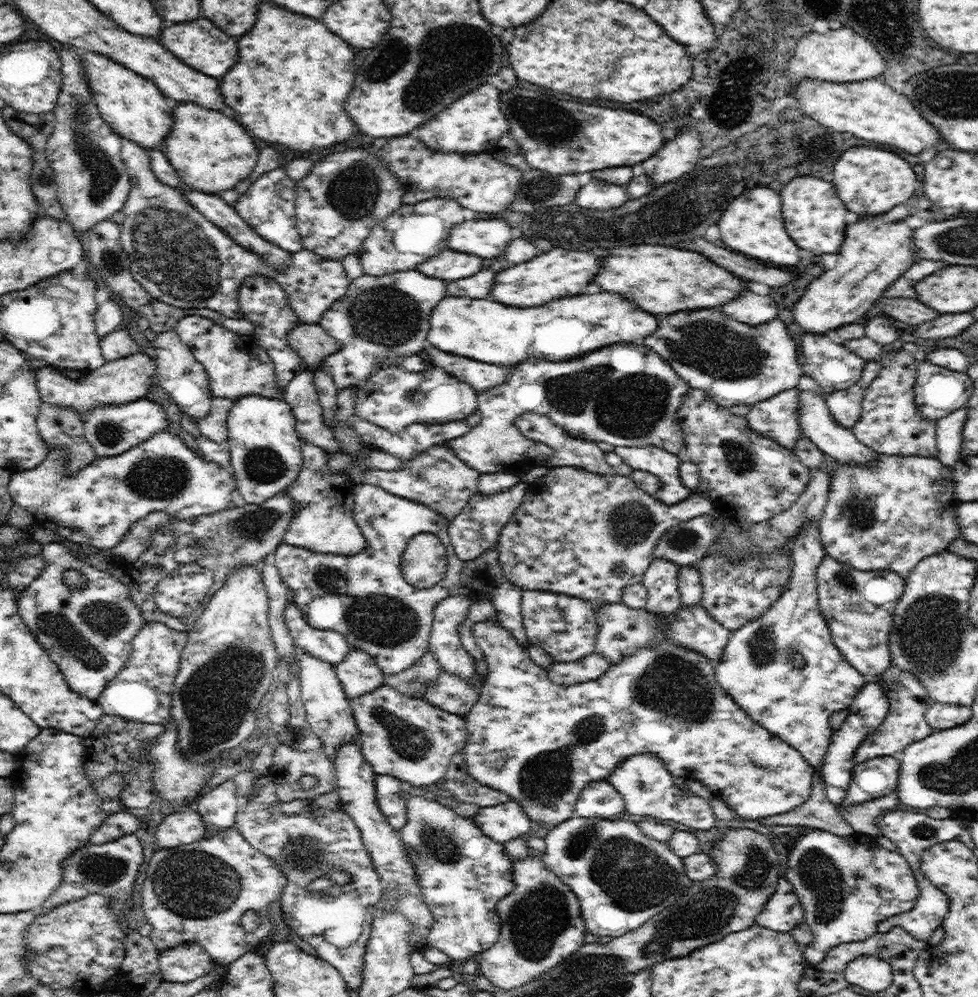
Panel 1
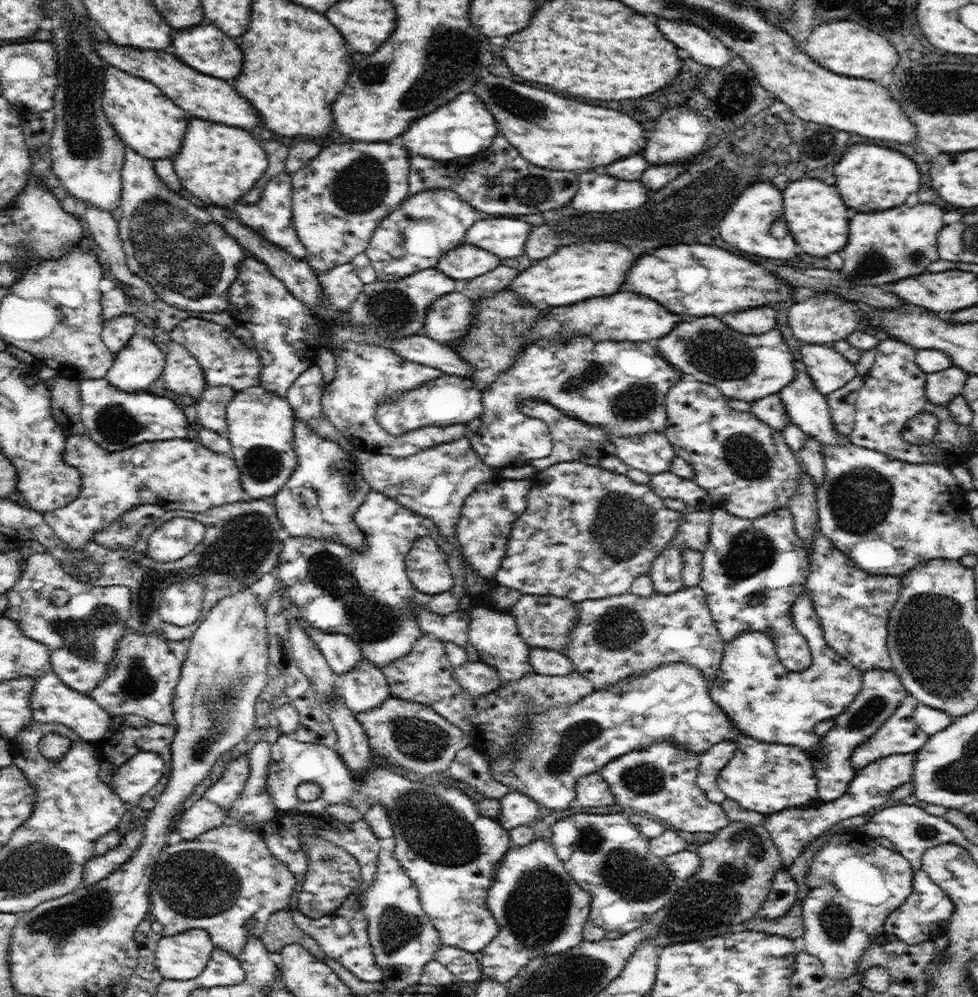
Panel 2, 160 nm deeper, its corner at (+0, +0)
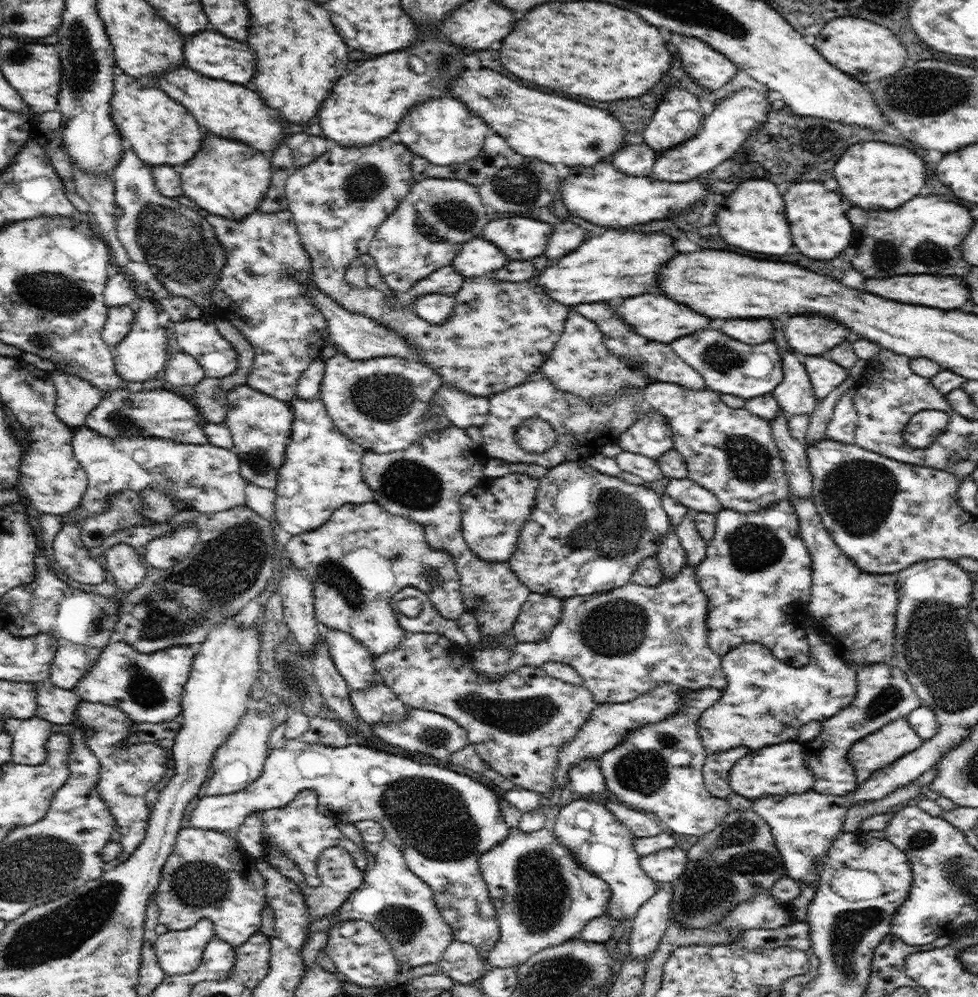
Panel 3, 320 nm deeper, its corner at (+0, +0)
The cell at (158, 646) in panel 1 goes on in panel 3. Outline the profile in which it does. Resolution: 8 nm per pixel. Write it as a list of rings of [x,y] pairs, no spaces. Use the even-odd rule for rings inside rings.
[[[124,641],[108,642],[92,668],[78,681],[73,690],[82,701],[121,708],[134,724],[174,721],[179,719],[181,714],[182,693],[196,652],[196,648],[186,645],[171,646],[144,654]]]

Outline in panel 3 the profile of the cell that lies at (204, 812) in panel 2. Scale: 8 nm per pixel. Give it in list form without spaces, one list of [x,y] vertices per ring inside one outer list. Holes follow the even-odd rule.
[[[302,738],[283,739],[275,749],[269,749],[260,778],[251,782],[245,790],[234,794],[204,796],[194,808],[189,821],[192,828],[223,831],[235,836],[250,813],[284,807],[305,789],[314,790],[318,794],[317,812],[336,823],[356,823],[367,819],[380,822],[386,831],[385,838],[402,850],[411,872],[434,891],[440,916],[450,926],[455,940],[474,945],[480,956],[487,958],[500,939],[500,930],[497,912],[480,872],[479,862],[482,854],[496,848],[510,833],[500,813],[503,794],[490,790],[470,775],[438,764],[424,764],[413,757],[373,749],[355,741],[351,741],[348,746],[335,747],[310,744]]]

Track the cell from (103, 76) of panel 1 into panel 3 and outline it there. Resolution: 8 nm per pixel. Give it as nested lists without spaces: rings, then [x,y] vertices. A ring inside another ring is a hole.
[[[121,70],[115,72],[114,88],[110,100],[112,120],[142,162],[150,167],[168,165],[179,168],[194,158],[202,146],[206,130],[202,130],[188,109],[162,89],[145,86],[138,78]]]

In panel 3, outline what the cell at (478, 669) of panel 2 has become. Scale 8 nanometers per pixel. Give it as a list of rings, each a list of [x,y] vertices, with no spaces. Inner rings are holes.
[[[684,565],[680,572],[676,578],[664,578],[658,586],[640,586],[631,580],[618,589],[563,599],[560,622],[546,640],[538,643],[517,642],[510,648],[504,645],[474,648],[471,659],[473,667],[483,677],[495,681],[522,666],[542,667],[547,662],[564,663],[578,671],[583,685],[600,704],[630,702],[665,682],[692,690],[706,687],[724,689],[727,676],[721,658],[714,654],[707,641],[708,599],[697,582],[692,565]]]

